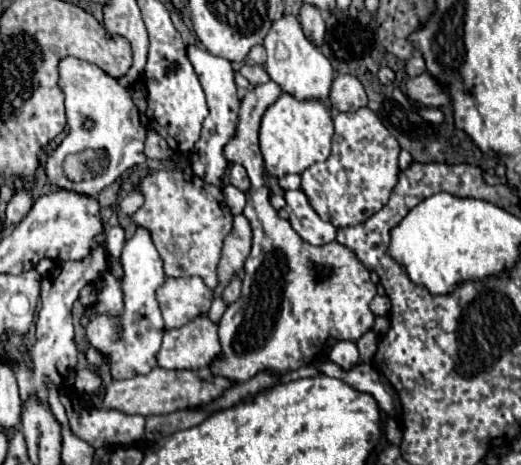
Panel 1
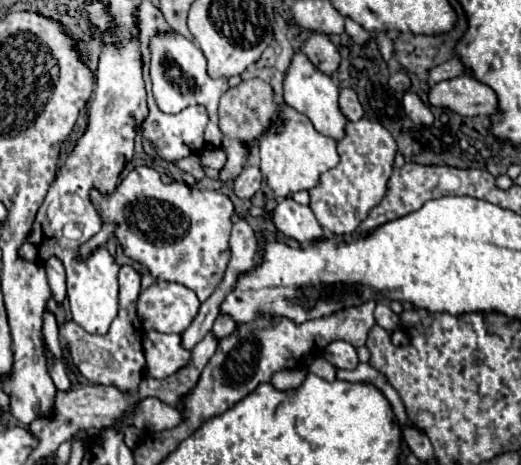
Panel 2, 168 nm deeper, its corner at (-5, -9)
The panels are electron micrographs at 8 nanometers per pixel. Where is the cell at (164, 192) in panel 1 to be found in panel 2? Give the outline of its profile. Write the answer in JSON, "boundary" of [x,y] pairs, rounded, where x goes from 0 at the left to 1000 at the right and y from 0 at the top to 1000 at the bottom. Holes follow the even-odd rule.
{"boundary":[[[273,355],[273,359],[257,359],[223,398],[215,419],[196,419],[188,406],[177,406],[173,432],[200,480],[223,480],[219,510],[234,527],[238,548],[246,548],[250,557],[276,570],[296,600],[345,609],[345,613],[369,622],[384,647],[399,643],[411,630],[411,622],[422,613],[434,570],[441,561],[438,514],[441,514],[441,492],[445,492],[441,467],[449,458],[449,441],[434,419],[426,419],[418,411],[361,402],[353,389],[334,389],[334,394],[319,398],[319,394],[311,394],[303,368]]]}

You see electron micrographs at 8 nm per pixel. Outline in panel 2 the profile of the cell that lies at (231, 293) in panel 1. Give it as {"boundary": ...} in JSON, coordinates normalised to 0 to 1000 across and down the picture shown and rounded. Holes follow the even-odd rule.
{"boundary":[[[415,686],[411,703],[407,703],[407,716],[415,729],[430,729],[438,720],[445,720],[445,712],[453,708],[453,699],[445,695],[445,686]]]}

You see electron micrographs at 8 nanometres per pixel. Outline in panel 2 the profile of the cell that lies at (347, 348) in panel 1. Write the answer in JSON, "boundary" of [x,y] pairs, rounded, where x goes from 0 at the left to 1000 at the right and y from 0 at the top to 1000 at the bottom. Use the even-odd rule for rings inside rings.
{"boundary":[[[633,733],[622,751],[622,768],[649,794],[683,794],[687,785],[683,751],[664,733]]]}

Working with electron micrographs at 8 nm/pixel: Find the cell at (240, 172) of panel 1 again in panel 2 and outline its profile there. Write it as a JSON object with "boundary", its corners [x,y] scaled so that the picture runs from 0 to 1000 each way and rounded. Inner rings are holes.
{"boundary":[[[468,359],[468,368],[461,372],[461,381],[449,385],[445,394],[445,406],[449,415],[461,424],[461,428],[480,428],[495,406],[499,406],[499,394],[503,394],[503,372],[495,359]]]}

